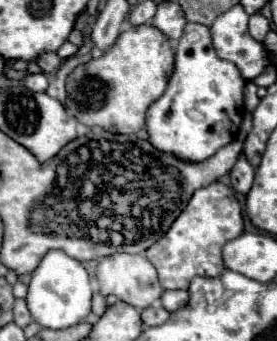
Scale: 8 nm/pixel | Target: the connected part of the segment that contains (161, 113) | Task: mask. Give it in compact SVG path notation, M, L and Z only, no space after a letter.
M187 24L177 50L175 72L167 90L147 110L147 132L155 148L171 152L187 162L203 162L219 148L235 140L243 118L243 86L235 64L219 60L211 46L209 28Z

